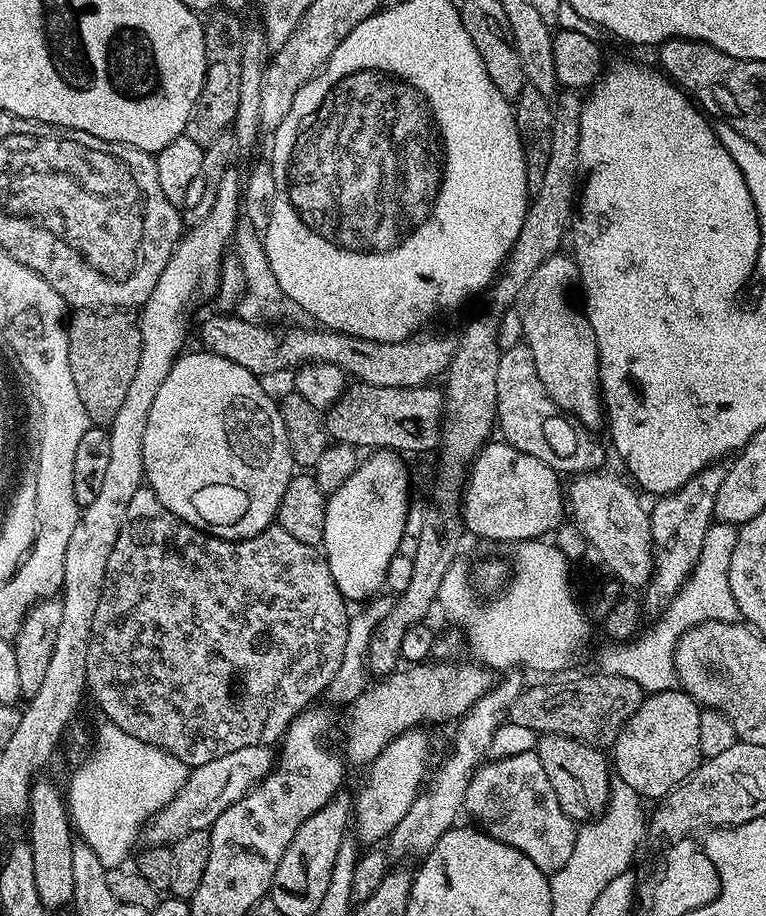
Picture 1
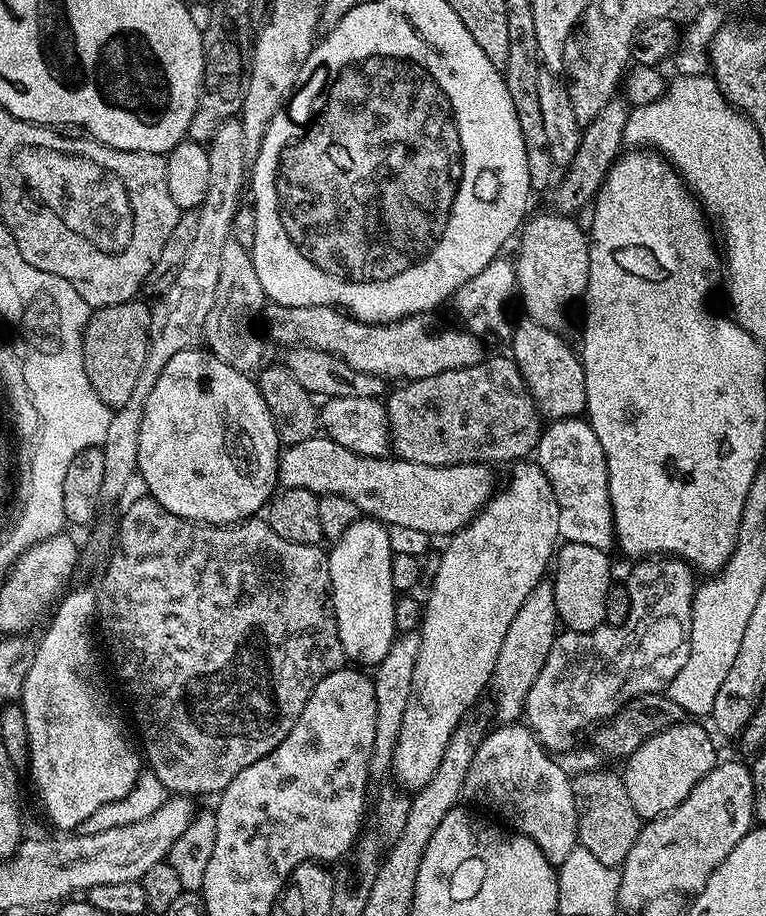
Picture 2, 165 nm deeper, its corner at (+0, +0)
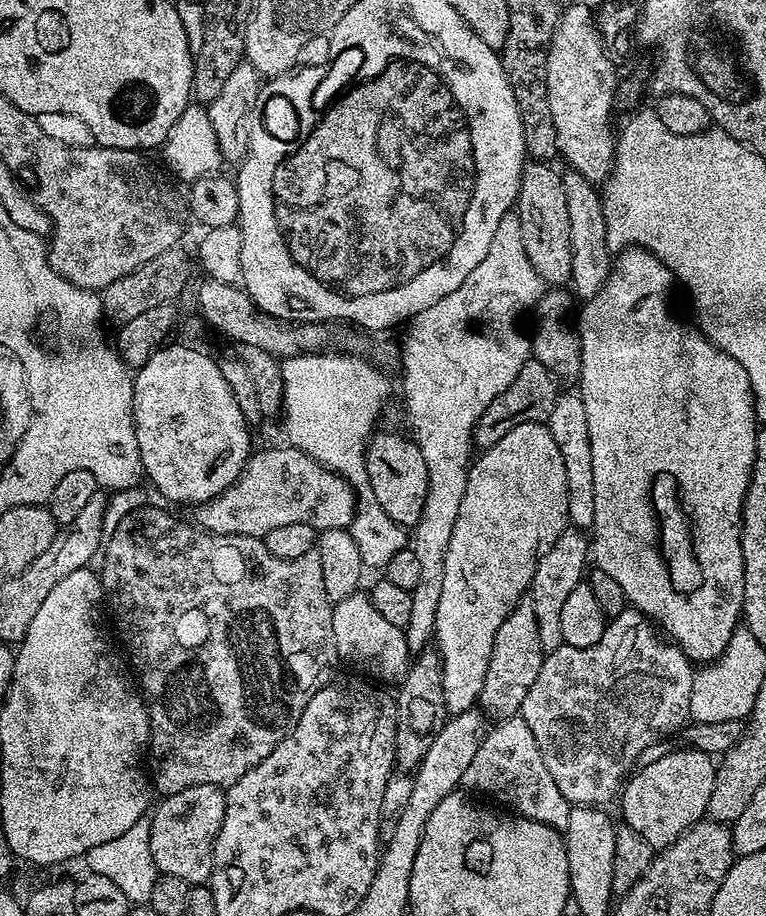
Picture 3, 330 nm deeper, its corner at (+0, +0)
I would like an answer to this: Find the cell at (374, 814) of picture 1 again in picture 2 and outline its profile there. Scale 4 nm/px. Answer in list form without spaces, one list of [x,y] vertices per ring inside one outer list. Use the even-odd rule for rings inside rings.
[[[535,462],[513,463],[510,471],[504,489],[493,491],[492,497],[472,517],[472,521],[445,543],[449,544],[440,556],[428,601],[425,599],[422,604],[424,618],[418,629],[422,646],[418,650],[418,663],[414,665],[410,702],[406,702],[402,730],[398,730],[391,769],[396,774],[395,783],[405,790],[426,786],[426,782],[434,778],[434,770],[438,770],[438,762],[442,762],[442,754],[446,754],[450,734],[454,734],[457,726],[471,713],[468,711],[475,706],[476,699],[489,687],[494,662],[498,662],[498,650],[502,650],[502,638],[506,638],[514,614],[518,614],[530,590],[545,579],[554,560],[560,535],[558,498],[554,498],[550,478],[546,478]]]

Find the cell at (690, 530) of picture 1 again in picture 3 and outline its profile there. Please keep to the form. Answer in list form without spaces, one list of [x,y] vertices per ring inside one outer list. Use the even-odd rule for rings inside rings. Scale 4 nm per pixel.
[[[625,607],[622,614],[611,617],[605,623],[602,638],[594,642],[594,646],[579,648],[569,644],[561,644],[558,650],[547,653],[542,662],[542,670],[538,670],[538,678],[534,686],[530,686],[530,694],[526,694],[526,702],[522,702],[519,715],[523,716],[526,726],[534,733],[534,742],[538,742],[538,750],[542,750],[542,762],[546,762],[546,770],[550,770],[550,778],[554,778],[558,790],[562,790],[562,798],[566,798],[572,806],[604,806],[612,795],[615,797],[621,791],[622,785],[627,781],[630,773],[636,768],[636,759],[642,750],[651,744],[663,741],[671,737],[671,732],[683,729],[689,723],[690,717],[690,690],[694,675],[693,661],[688,659],[684,651],[671,640],[665,638],[658,631],[657,625],[653,624],[647,616],[635,608]]]

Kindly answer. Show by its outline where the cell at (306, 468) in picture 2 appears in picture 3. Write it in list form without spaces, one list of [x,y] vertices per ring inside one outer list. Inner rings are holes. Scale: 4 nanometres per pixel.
[[[291,446],[264,448],[253,451],[244,465],[242,474],[222,494],[204,504],[195,505],[194,523],[197,528],[223,536],[259,536],[270,534],[278,526],[290,526],[294,522],[306,522],[317,530],[325,528],[348,528],[356,517],[356,493],[337,472],[310,458],[302,450]]]

